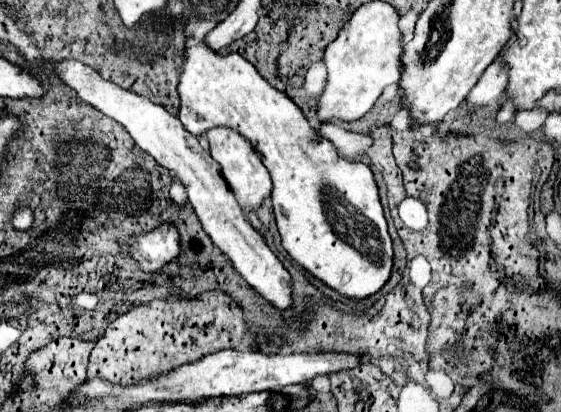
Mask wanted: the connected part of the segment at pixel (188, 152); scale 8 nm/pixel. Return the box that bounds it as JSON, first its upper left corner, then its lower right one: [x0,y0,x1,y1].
[56,60,292,310]

